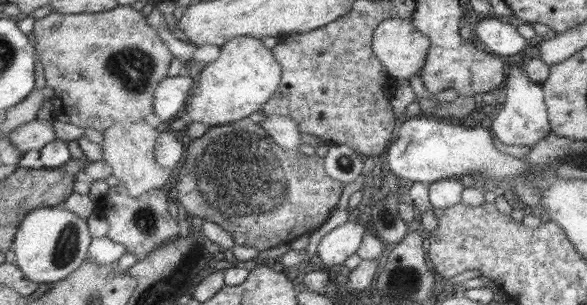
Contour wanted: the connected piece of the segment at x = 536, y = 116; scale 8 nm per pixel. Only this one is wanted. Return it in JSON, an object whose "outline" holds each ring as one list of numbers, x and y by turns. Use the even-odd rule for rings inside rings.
{"outline":[[511,59,507,72,507,84,504,84,505,101,502,108,497,110,494,119,488,122,491,132,495,133,498,145,507,148,509,146,531,146,550,132,544,94,535,82,529,81,527,76,523,76,520,66,523,60]]}

